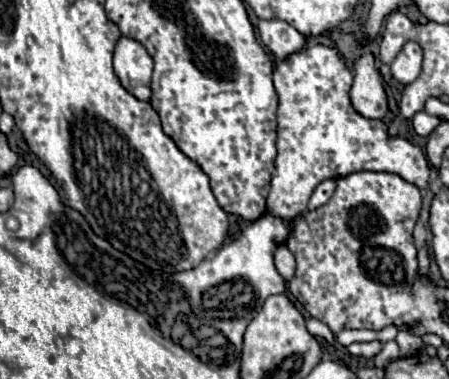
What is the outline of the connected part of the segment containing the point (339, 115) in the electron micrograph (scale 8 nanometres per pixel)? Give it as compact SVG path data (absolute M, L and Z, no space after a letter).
M319 43L289 55L285 61L277 63L273 71L273 85L279 97L279 109L277 109L277 159L271 179L271 191L267 197L269 215L291 221L307 211L309 197L321 181L339 179L357 171L387 171L401 175L405 181L417 185L419 189L429 187L429 161L423 149L403 137L389 137L387 125L383 121L365 119L351 105L349 89L353 85L353 75L347 69L347 63L339 55L337 47Z

